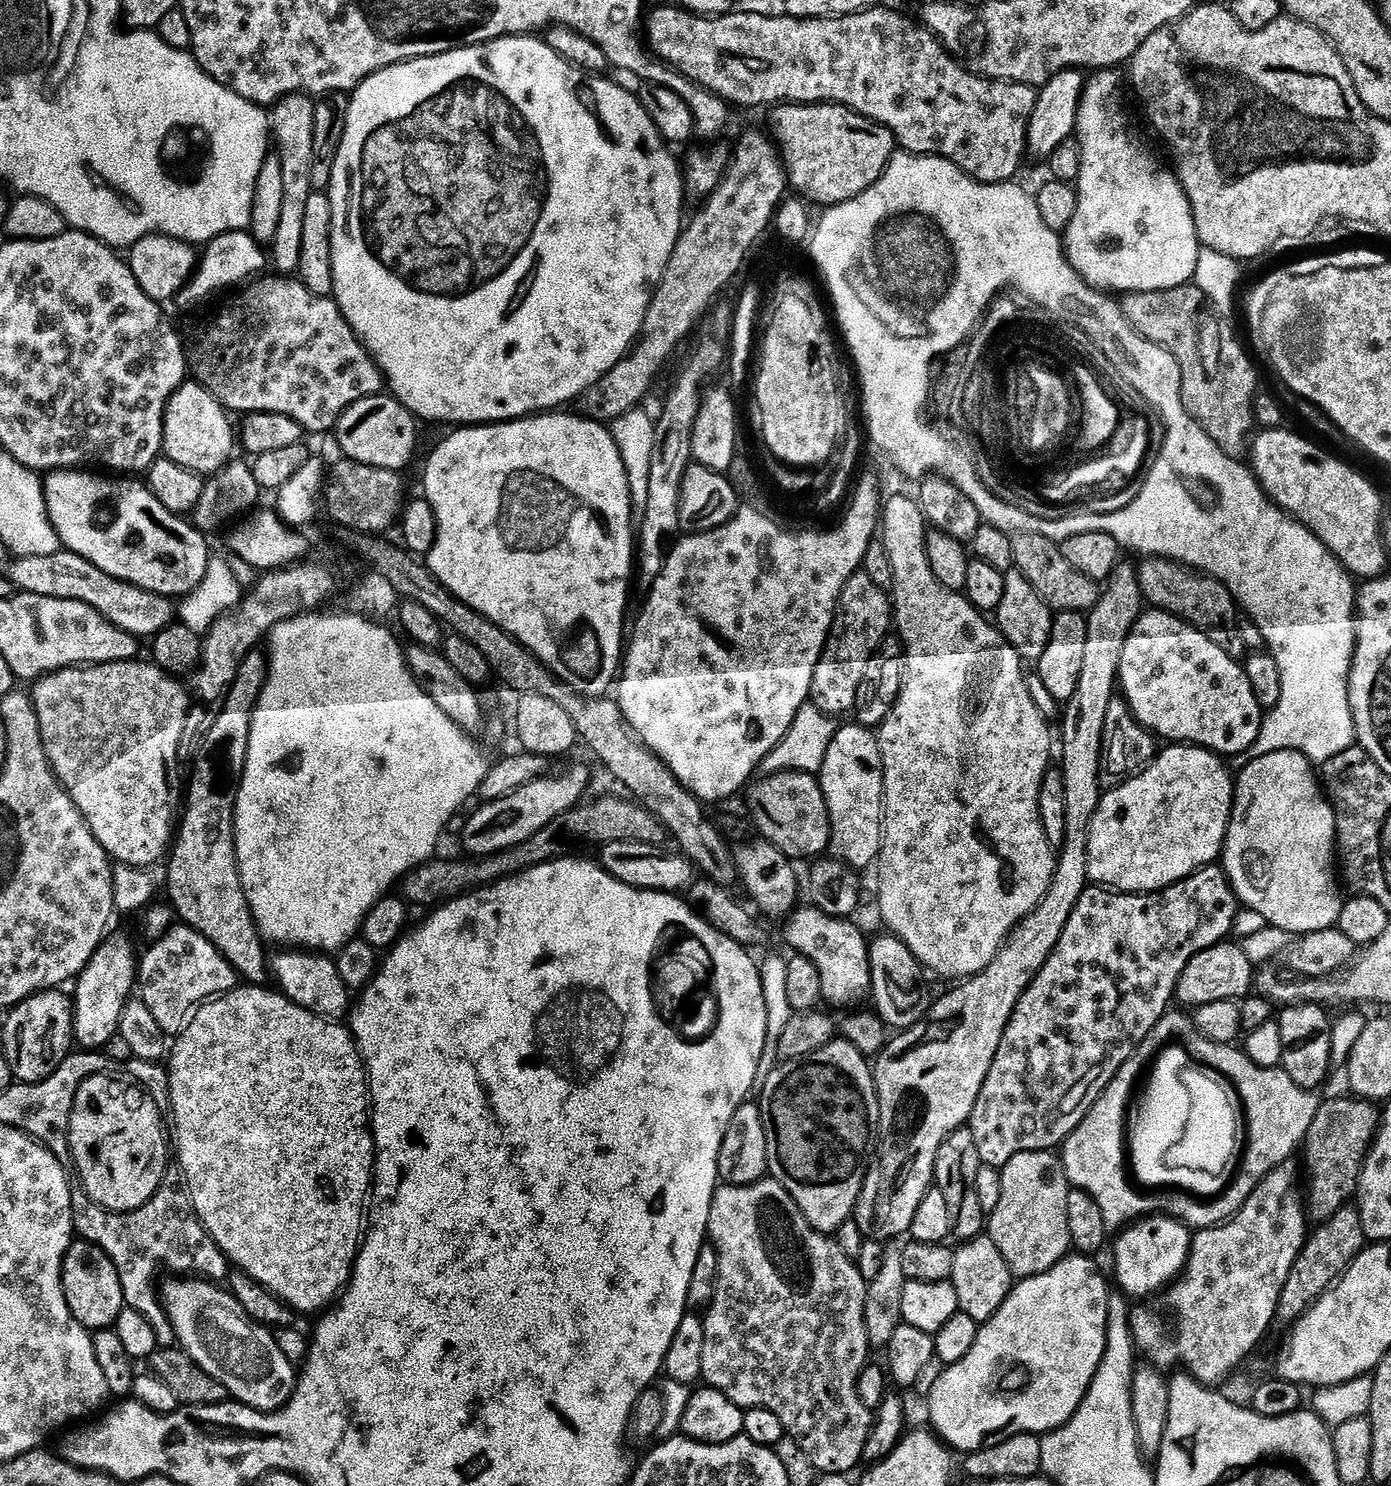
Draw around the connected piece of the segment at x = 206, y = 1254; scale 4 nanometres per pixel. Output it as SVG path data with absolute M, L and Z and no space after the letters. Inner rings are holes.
M164 1182L143 1207L129 1213L106 1210L93 1203L85 1192L76 1190L72 1193L72 1220L73 1231L102 1249L114 1262L122 1282L125 1305L145 1316L160 1348L170 1348L177 1343L174 1326L161 1305L157 1285L152 1285L152 1272L159 1270L160 1263L168 1260L176 1274L195 1274L213 1282L229 1279L230 1261L196 1217L183 1183Z

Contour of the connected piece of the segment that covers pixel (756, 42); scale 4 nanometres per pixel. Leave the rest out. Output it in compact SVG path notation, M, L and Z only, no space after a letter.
M677 6L677 8L656 8L656 9L654 9L654 10L653 10L653 12L652 12L652 13L651 13L651 12L652 12L652 9L651 9L651 11L649 11L649 12L648 12L648 13L647 13L647 16L646 16L646 28L647 28L647 24L648 24L648 40L647 40L647 36L646 36L646 44L647 44L647 47L648 47L648 48L649 48L649 49L650 49L650 51L651 51L651 53L652 53L652 55L653 55L653 56L655 56L655 57L656 57L656 59L657 59L657 60L663 60L663 61L664 61L664 63L666 63L666 64L668 64L668 65L670 65L670 67L671 67L671 68L675 68L675 69L676 69L676 71L678 71L678 72L681 72L681 73L682 73L682 74L683 74L683 76L687 76L687 77L688 77L688 79L690 79L690 80L692 80L692 81L693 81L693 82L694 82L694 83L696 83L696 84L698 84L698 85L700 85L700 87L701 87L701 88L704 88L704 89L705 89L705 90L706 90L706 91L707 91L707 92L712 92L712 93L713 93L713 94L715 94L715 95L716 95L716 96L719 96L719 97L720 97L720 99L721 99L721 100L723 100L723 101L725 101L725 102L727 102L727 103L728 103L728 104L729 104L729 105L732 105L732 106L735 106L735 104L737 104L737 106L738 106L738 107L740 107L740 108L760 108L760 107L762 107L762 106L763 106L763 104L768 104L768 105L767 105L767 106L779 106L779 105L782 105L782 104L787 104L787 103L789 103L789 102L791 102L791 103L793 103L793 104L799 104L799 105L801 105L801 106L807 106L807 105L809 105L809 104L819 104L819 103L821 103L821 102L827 102L827 103L830 103L830 104L842 104L842 105L844 105L844 107L846 107L846 108L851 108L851 109L852 109L852 111L854 111L854 112L856 112L856 113L858 113L858 115L859 115L859 116L864 116L864 117L866 117L866 119L868 119L868 120L873 120L873 122L874 122L874 123L875 123L875 124L881 124L881 125L882 125L882 126L886 126L886 127L887 127L887 128L888 128L888 129L889 129L889 130L890 130L890 131L891 131L891 132L892 132L892 137L893 137L893 138L894 138L894 139L895 139L895 140L896 140L896 143L897 143L897 145L899 145L899 147L900 147L900 148L901 148L901 149L903 149L903 151L906 151L906 152L911 152L911 153L913 153L913 154L915 154L915 155L918 155L918 156L940 156L940 157L942 157L942 158L943 158L943 159L944 159L944 160L949 160L949 161L950 161L950 163L951 163L951 164L953 164L953 165L954 165L954 166L958 166L958 167L959 167L959 168L960 168L960 169L962 169L962 171L963 171L963 172L964 172L964 173L965 173L965 174L967 174L967 175L968 175L968 176L970 176L970 177L972 177L972 179L973 179L973 180L976 180L976 181L978 181L978 182L979 182L979 183L980 183L980 184L1007 184L1007 183L1009 183L1009 181L1011 181L1011 180L1012 180L1012 179L1013 179L1013 177L1015 177L1015 176L1012 176L1012 175L1014 175L1014 174L1015 174L1015 172L1016 172L1016 171L1018 171L1018 170L1019 170L1019 168L1020 168L1020 162L1021 162L1021 160L1022 160L1022 158L1023 158L1023 159L1024 159L1024 157L1025 157L1025 154L1026 154L1026 147L1027 147L1027 145L1028 145L1028 127L1029 127L1029 126L1030 126L1030 114L1034 114L1034 106L1035 106L1035 105L1036 105L1036 97L1037 97L1037 95L1038 95L1038 92L1037 92L1037 89L1036 89L1036 88L1035 88L1035 87L1033 87L1033 85L1031 85L1031 84L1008 84L1008 83L1007 83L1007 82L1005 82L1005 80L985 80L985 79L984 79L984 77L982 77L982 76L978 76L978 75L976 75L976 73L974 73L974 72L969 72L969 71L968 71L968 69L967 69L967 67L965 67L965 65L964 65L964 64L963 64L963 63L961 63L961 61L959 61L959 60L957 60L957 59L956 59L956 58L955 58L955 57L953 57L953 55L952 55L952 53L951 53L951 52L948 52L948 51L946 51L946 50L945 50L945 49L944 49L944 47L942 47L942 46L941 46L941 45L940 45L940 40L939 40L939 38L938 38L938 37L936 37L936 35L934 35L934 33L933 33L933 32L930 32L930 31L928 31L928 29L927 29L927 28L925 28L925 27L924 27L924 25L923 25L923 23L920 23L920 22L916 22L916 24L914 24L914 23L913 23L913 22L912 22L912 21L910 21L910 20L907 20L907 18L906 18L906 17L904 17L904 16L903 16L903 14L902 14L902 13L900 13L900 12L891 12L891 10L890 10L890 9L888 9L888 8L883 8L883 6L877 6L877 7L874 7L874 8L865 8L865 9L864 9L864 11L863 11L863 12L855 12L855 13L854 13L854 14L850 14L850 15L849 15L849 16L829 16L829 17L827 17L827 18L801 18L801 17L798 17L798 16L763 16L763 15L762 15L762 14L754 14L754 13L753 13L753 12L728 12L728 13L727 13L727 14L726 14L726 15L724 15L724 16L698 16L698 15L695 15L695 14L693 14L693 13L691 13L691 12L689 12L689 11L687 11L687 10L685 10L685 9L684 9L684 8L683 8L683 7L680 7L680 6Z

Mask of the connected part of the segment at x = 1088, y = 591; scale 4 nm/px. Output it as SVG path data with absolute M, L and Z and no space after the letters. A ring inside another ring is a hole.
M1017 532L1011 537L1013 548L1013 565L1015 571L1023 574L1034 586L1034 590L1048 603L1048 607L1056 612L1082 612L1087 613L1100 600L1102 591L1097 581L1090 580L1066 558L1062 558L1060 544L1050 538L1042 538L1042 534L1026 534Z

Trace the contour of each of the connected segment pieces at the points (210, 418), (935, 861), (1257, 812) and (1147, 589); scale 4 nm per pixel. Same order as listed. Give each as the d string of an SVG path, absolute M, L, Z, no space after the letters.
M185 382L170 398L164 415L164 450L163 455L169 460L178 462L178 466L186 466L202 477L209 478L223 471L233 459L232 451L238 448L238 436L232 433L229 413L213 396L195 382Z
M892 496L883 501L882 504L882 536L884 532L884 552L888 555L888 564L892 567L892 588L890 587L890 599L894 605L894 632L900 635L900 640L905 644L904 652L902 651L902 675L900 678L900 693L896 699L896 705L890 710L890 714L884 720L883 724L878 729L878 739L880 741L880 753L882 754L882 766L884 767L884 837L882 838L882 846L880 847L880 858L878 861L878 869L880 868L880 916L884 919L884 924L891 935L896 936L903 944L909 948L914 954L914 958L918 958L918 962L929 973L937 972L940 976L945 976L946 979L952 980L948 982L963 982L970 976L977 976L980 971L986 966L990 966L990 962L998 954L998 950L1003 946L1004 941L1008 939L1013 928L1020 923L1038 906L1038 902L1046 894L1046 890L1052 881L1052 875L1056 869L1057 857L1054 855L1054 846L1046 838L1046 834L1042 830L1042 822L1040 821L1040 787L1044 781L1044 774L1050 767L1050 761L1054 756L1054 744L1052 748L1052 736L1048 733L1049 721L1040 713L1038 706L1034 702L1034 698L1030 698L1030 690L1026 690L1026 682L1024 681L1026 672L1022 667L1020 655L1014 651L1006 642L1004 635L998 631L995 623L987 624L985 617L973 608L972 603L967 598L961 595L960 592L951 592L949 588L943 588L938 582L938 578L934 578L934 574L930 570L930 562L928 555L924 549L926 539L926 519L923 510L915 499L912 500L908 496Z
M1275 752L1266 754L1257 760L1249 759L1248 765L1241 770L1240 776L1235 777L1232 794L1232 817L1226 830L1224 851L1222 853L1222 867L1232 888L1236 891L1236 899L1245 909L1257 911L1265 919L1268 926L1280 928L1289 934L1305 934L1307 932L1324 931L1333 927L1339 921L1340 911L1344 905L1341 885L1332 881L1332 868L1334 872L1334 849L1336 847L1336 811L1328 803L1327 795L1318 783L1318 772L1314 769L1313 761L1307 760L1301 752Z
M1144 558L1136 568L1136 577L1140 583L1140 595L1153 609L1169 612L1179 620L1185 620L1194 626L1214 646L1226 650L1226 654L1233 660L1240 662L1245 659L1244 640L1236 636L1236 612L1238 601L1221 580L1212 576L1205 576L1175 560L1167 558Z

